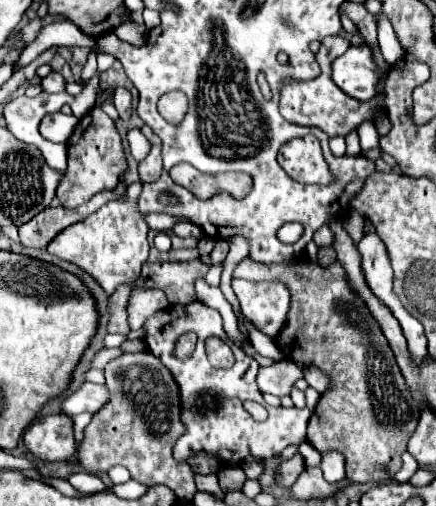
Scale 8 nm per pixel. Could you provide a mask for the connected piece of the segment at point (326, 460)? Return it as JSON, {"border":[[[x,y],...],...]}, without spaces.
{"border":[[[331,451],[321,455],[321,471],[329,483],[339,483],[345,479],[345,459],[341,453]]]}

